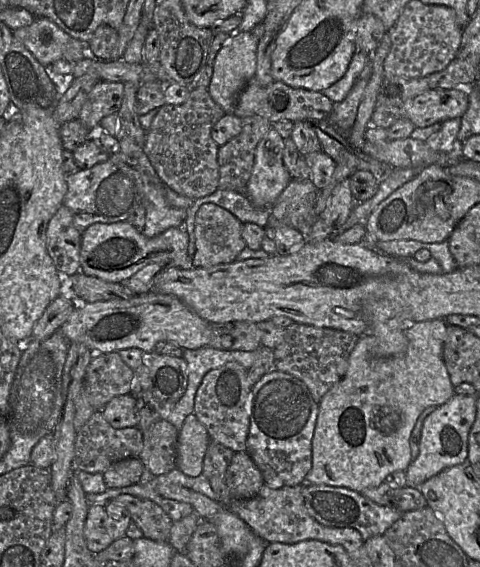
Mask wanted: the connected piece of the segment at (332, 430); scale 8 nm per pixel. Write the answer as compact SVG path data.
M444 319L410 324L406 330L408 339L406 352L388 358L375 358L371 355L372 335L359 336L349 356L345 376L319 403L312 439L312 468L305 478L306 484L344 487L361 493L366 489L380 486L392 473L407 470L412 462L410 437L419 416L426 408L443 405L455 394L443 359L447 328L448 323Z

